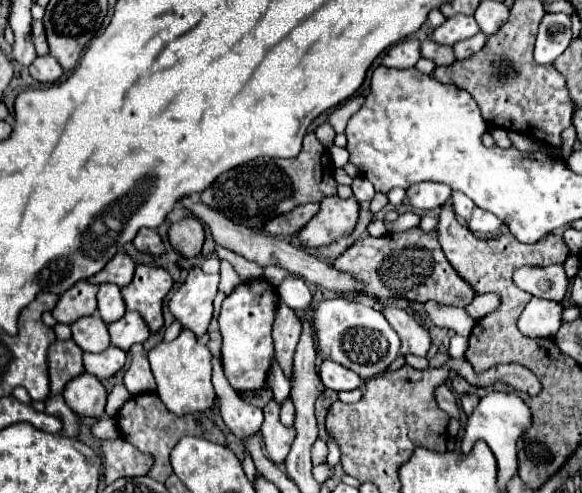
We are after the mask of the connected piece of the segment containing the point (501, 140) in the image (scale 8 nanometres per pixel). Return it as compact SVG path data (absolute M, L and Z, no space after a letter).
M493 126L490 128L490 134L495 140L497 146L501 148L509 148L512 146L512 142L508 137L508 130L504 128L500 128L497 126Z

